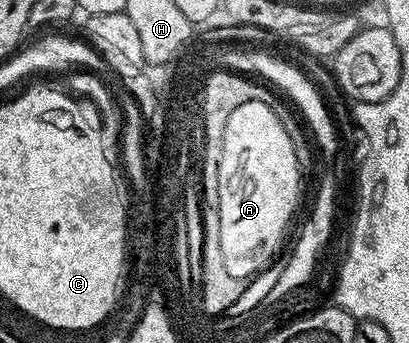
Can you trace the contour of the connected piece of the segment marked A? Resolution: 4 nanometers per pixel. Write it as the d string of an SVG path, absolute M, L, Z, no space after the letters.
M245 102L227 121L223 131L222 158L218 167L219 235L223 246L223 264L227 272L235 279L244 282L257 276L278 256L281 240L285 237L285 228L297 209L297 196L301 193L303 173L296 162L295 147L291 135L283 131L283 123L275 115L273 106L267 103Z

